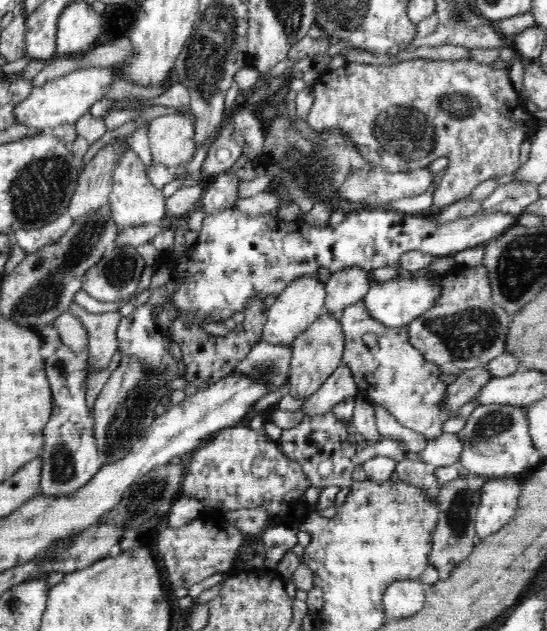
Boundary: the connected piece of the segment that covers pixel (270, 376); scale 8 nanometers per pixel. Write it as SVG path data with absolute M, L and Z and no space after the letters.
M261 341L239 361L235 373L253 375L253 379L265 379L269 391L276 391L280 385L289 381L292 351L284 345L274 345Z

